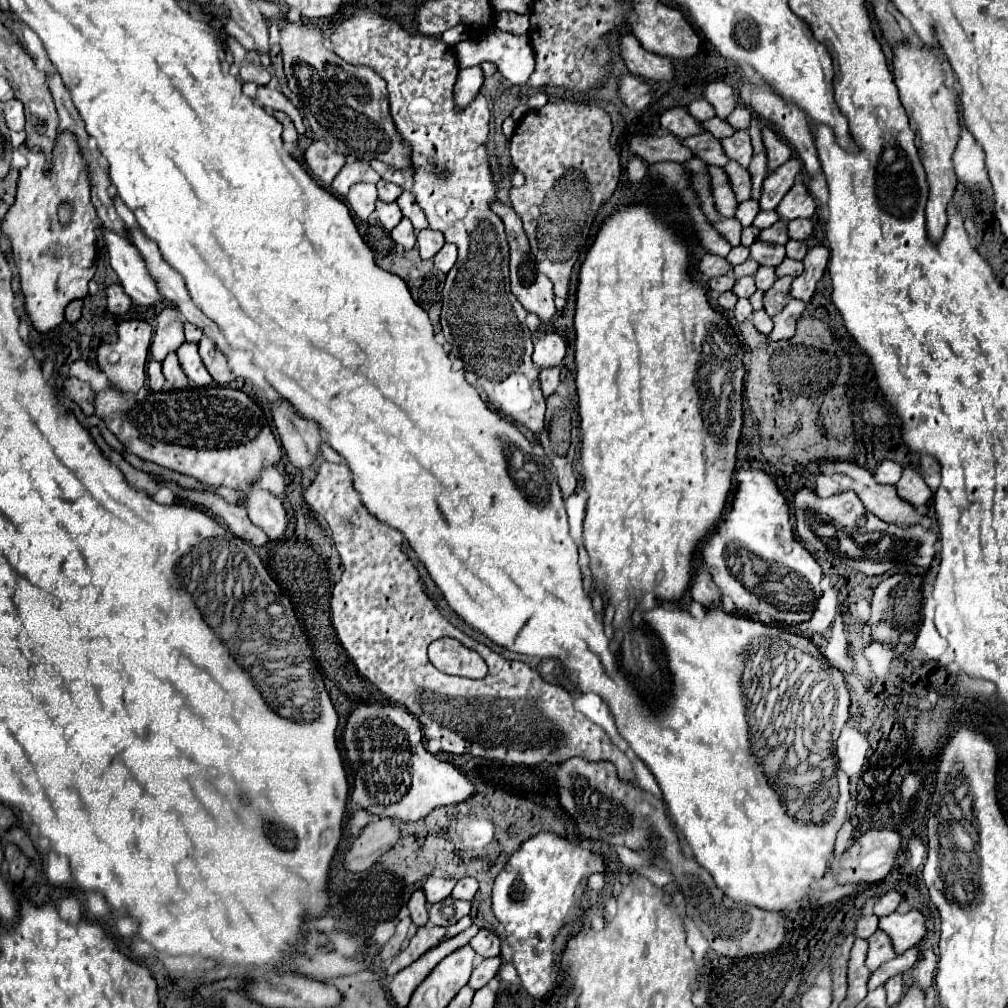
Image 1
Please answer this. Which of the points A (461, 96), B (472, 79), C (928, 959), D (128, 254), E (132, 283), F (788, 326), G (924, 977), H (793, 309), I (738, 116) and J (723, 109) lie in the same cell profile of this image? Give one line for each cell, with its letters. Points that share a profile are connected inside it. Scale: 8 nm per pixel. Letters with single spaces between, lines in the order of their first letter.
A B
C G
D E
F H
I
J

